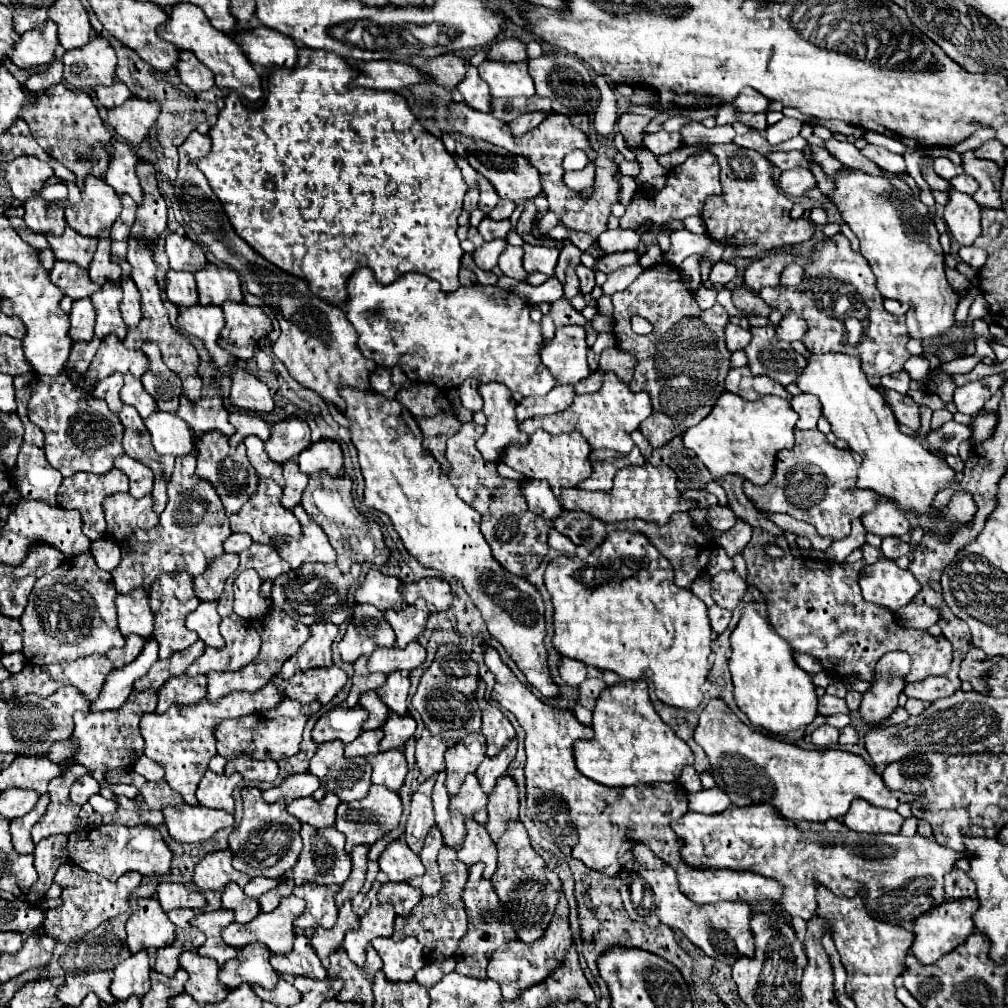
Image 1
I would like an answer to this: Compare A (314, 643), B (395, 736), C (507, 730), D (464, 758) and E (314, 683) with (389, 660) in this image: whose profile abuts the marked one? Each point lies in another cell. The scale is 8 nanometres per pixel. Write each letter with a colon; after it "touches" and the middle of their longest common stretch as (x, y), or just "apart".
A: apart
B: apart
C: apart
D: apart
E: apart

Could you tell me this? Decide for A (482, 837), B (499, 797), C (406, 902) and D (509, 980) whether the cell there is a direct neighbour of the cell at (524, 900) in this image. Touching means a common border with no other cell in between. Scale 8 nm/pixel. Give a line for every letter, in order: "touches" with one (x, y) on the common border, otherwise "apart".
A: touches (497, 859)
B: touches (505, 828)
C: apart
D: touches (552, 915)

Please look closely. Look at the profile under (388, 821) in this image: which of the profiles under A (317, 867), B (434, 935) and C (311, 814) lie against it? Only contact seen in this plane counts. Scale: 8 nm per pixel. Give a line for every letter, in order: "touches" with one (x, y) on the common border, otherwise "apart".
A: touches (345, 839)
B: apart
C: touches (335, 813)

